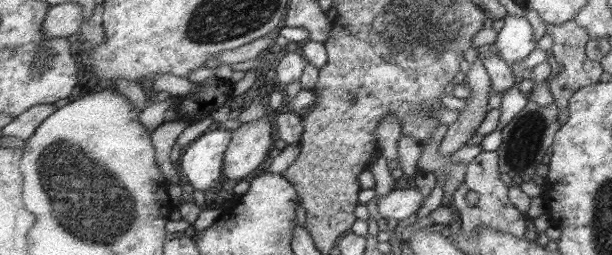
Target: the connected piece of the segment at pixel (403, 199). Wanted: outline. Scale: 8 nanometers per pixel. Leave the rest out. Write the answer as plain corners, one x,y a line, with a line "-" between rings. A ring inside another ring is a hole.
417,186
404,189
393,188
388,195
378,199
379,214
384,219
405,220
405,218
413,216
422,206
424,197
421,194
421,188

